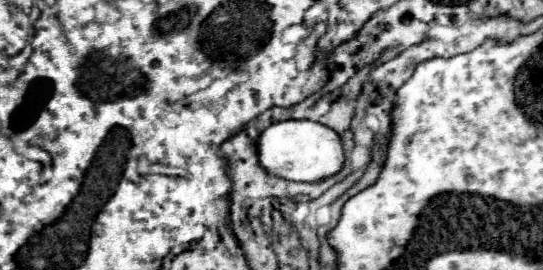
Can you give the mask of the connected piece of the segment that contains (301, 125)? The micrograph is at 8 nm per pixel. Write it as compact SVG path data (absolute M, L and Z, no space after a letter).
M284 120L270 124L254 142L258 152L258 164L272 176L294 182L318 182L336 174L344 164L344 148L340 136L312 120Z

